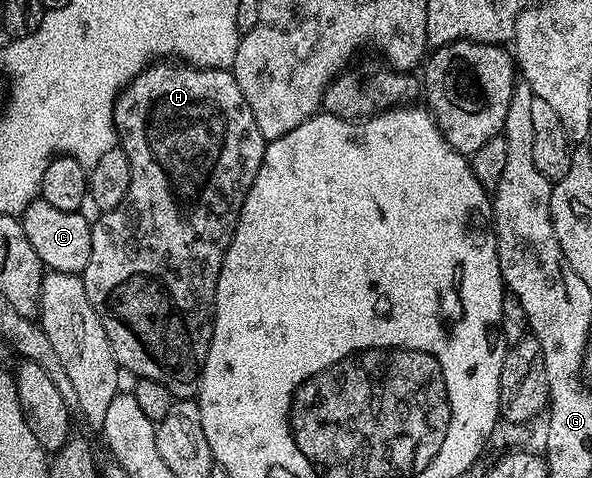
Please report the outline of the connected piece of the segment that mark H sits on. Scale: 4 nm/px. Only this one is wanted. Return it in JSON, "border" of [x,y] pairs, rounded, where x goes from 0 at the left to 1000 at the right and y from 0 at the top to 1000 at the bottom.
{"border":[[[265,126],[247,140],[225,172],[218,172],[196,205],[193,259],[201,312],[209,314],[213,335],[220,335],[220,393],[213,393],[213,410],[206,410],[206,427],[199,427],[199,435],[174,441],[167,460],[155,467],[152,544],[139,575],[145,619],[172,686],[179,686],[179,703],[186,711],[186,728],[193,728],[196,755],[215,780],[218,774],[230,782],[231,793],[264,797],[277,805],[299,835],[324,833],[333,822],[333,801],[338,797],[338,780],[358,709],[358,672],[365,659],[365,596],[372,563],[399,483],[399,462],[405,458],[409,427],[429,385],[429,368],[436,368],[449,293],[443,276],[436,276],[436,259],[429,259],[429,234],[422,234],[422,218],[416,218],[416,201],[409,201],[409,184],[402,184],[402,167],[390,144],[345,146],[338,138],[319,138],[302,126]]]}

